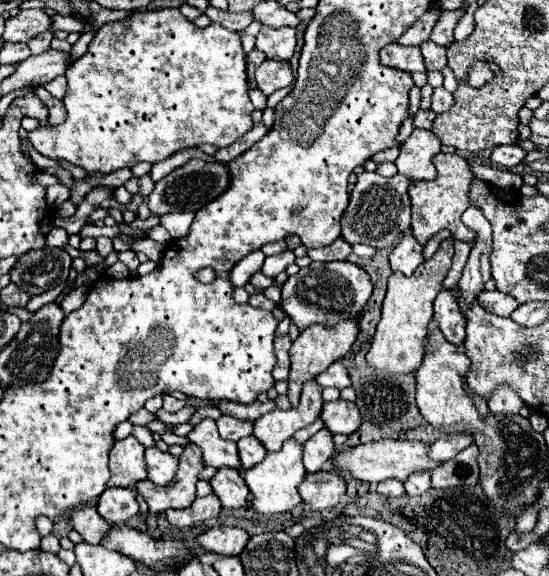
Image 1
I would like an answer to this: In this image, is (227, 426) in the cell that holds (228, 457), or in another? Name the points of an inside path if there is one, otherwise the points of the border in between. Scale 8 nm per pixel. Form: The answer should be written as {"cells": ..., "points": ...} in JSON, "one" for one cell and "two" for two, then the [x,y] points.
{"cells":"two","points":[[216,421],[220,437],[222,437],[222,439],[225,440],[237,442]]}

